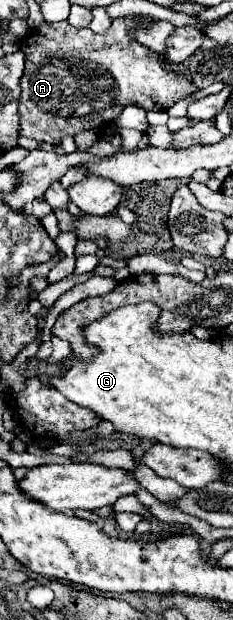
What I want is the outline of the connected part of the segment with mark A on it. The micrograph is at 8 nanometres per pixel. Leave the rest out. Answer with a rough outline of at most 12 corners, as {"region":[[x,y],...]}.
{"region":[[66,21],[20,39],[20,135],[106,129],[196,91],[130,39]]}

